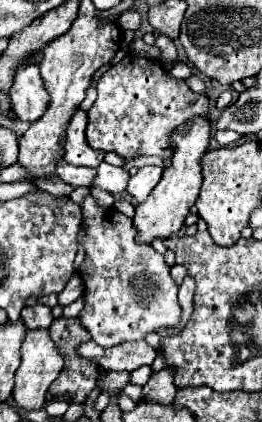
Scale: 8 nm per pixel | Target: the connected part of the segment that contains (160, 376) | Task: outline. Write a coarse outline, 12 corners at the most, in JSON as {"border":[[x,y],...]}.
{"border":[[162,368],[144,386],[144,400],[174,400],[172,370]]}

